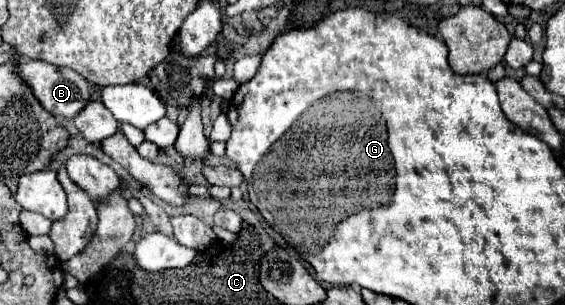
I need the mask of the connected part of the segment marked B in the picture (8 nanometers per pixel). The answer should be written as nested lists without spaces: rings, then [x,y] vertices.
[[[24,60],[16,66],[16,76],[32,90],[34,98],[52,114],[52,116],[64,116],[64,118],[74,118],[80,108],[90,100],[90,88],[80,74],[68,70],[68,68],[56,68],[48,62],[42,60]]]

